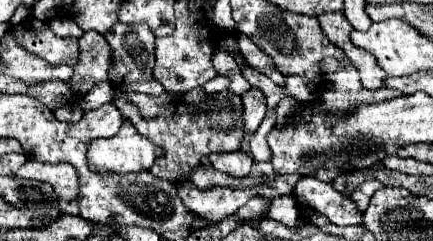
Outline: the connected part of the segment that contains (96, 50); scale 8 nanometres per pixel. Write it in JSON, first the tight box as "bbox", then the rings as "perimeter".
{"bbox":[69,32,111,96],"perimeter":[[[85,32],[79,38],[79,48],[81,48],[81,60],[75,66],[69,84],[77,96],[83,96],[99,80],[109,80],[111,48],[107,48],[107,40],[103,40],[99,32]]]}

